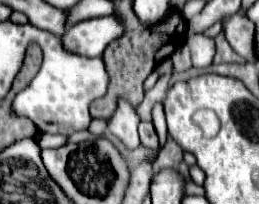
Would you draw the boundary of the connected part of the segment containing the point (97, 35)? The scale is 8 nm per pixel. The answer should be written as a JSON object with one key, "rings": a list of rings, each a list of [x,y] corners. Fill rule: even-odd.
{"rings":[[[104,16],[82,20],[76,26],[70,26],[62,36],[62,42],[68,52],[96,58],[102,56],[102,52],[110,42],[122,36],[124,24],[116,16]]]}

